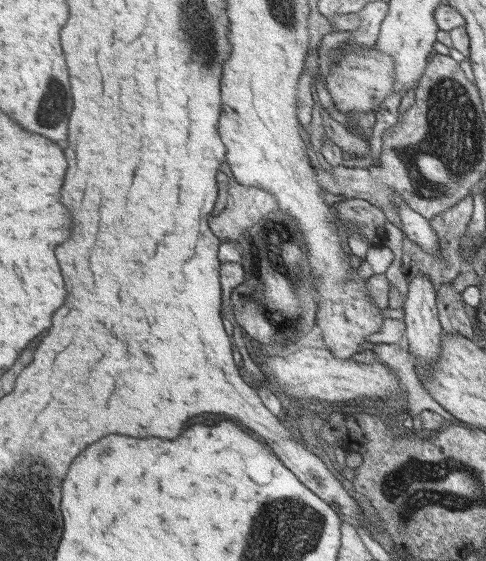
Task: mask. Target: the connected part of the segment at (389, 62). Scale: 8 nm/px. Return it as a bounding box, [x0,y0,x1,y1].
[326,47,395,113]

